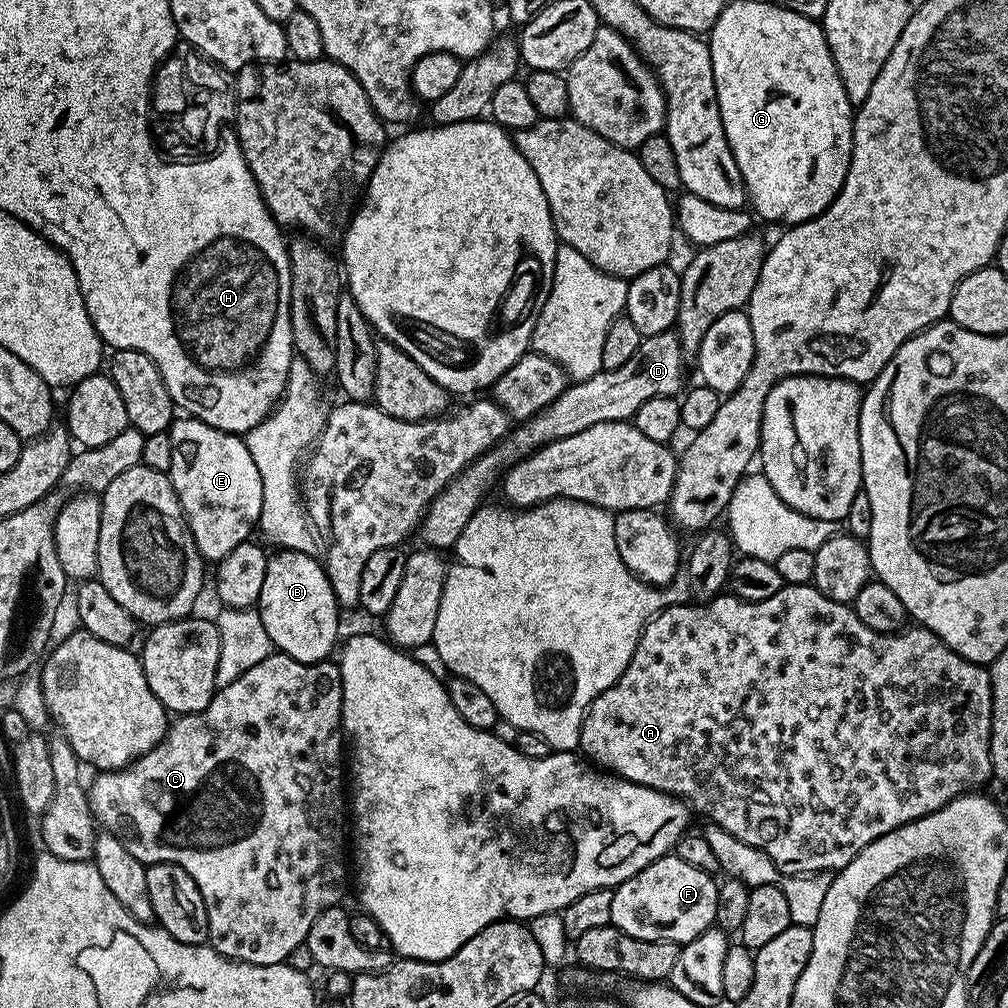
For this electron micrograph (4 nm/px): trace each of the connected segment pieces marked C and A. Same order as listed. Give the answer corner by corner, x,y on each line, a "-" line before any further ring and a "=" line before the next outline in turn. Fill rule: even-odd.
273,654
268,656
262,662
258,662
258,666
250,666
250,670
246,670
246,674
242,674
234,682
223,685
212,697
210,706
206,706
206,710
201,712
190,712
180,714
175,717
168,725
168,731
164,734
164,739
159,744
155,744
145,756
139,756
138,759
132,761
124,768
116,768
113,772
100,772
97,780
93,784
89,783
86,788
88,802
92,807
92,814
96,817
96,823
105,832
111,832
117,836
122,842
122,846
126,846
126,850
130,850
130,854
134,854
134,858
138,858
145,866
150,864
173,864
174,866
182,866
182,870
186,870
186,874
190,874
190,878
194,878
194,882
198,886
198,890
202,894
202,902
206,902
206,914
208,915
208,943
212,945
214,950
218,950
218,954
222,954
231,960
241,960
242,962
250,962
251,964
282,964
285,963
287,955
299,944
305,943
310,934
310,926
314,926
314,918
318,918
318,914
322,914
322,910
327,908
335,908
341,903
340,899
344,896
344,887
350,884
350,864
346,859
346,741
344,733
340,726
342,718
342,678
340,677
340,665
336,662
321,662
319,664
303,664
294,658
283,654
=
785,584
778,594
773,594
762,602
746,602
731,594
721,594
707,602
687,602
688,604
676,604
665,606
660,612
649,620
644,628
644,633
640,635
638,646
626,666
626,670
620,675
620,680
614,682
614,686
607,688
598,698
592,700
584,714
584,721
580,727
580,747
579,751
591,763
607,770
624,780
629,780
635,784
641,784
647,788
653,788
659,792
665,792
671,796
678,797
688,805
693,813
701,812
705,821
722,826
734,838
762,850
775,864
780,865
781,873
784,874
807,874
810,872
831,872
835,873
841,868
845,868
852,859
870,842
874,842
882,834
890,834
890,830
898,830
918,818
927,816
928,813
938,810
942,806
949,804
956,796
967,793
975,784
984,784
989,779
993,779
992,770
992,678
989,669
983,664
975,664
966,658
962,658
950,646
946,646
930,630
919,626
909,627
907,630
895,632
875,632
866,626
856,617
855,611
847,604
839,604
830,598
826,598
812,584

